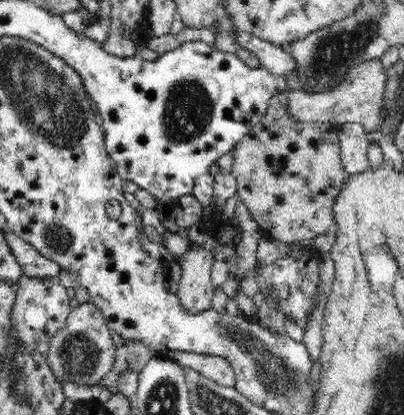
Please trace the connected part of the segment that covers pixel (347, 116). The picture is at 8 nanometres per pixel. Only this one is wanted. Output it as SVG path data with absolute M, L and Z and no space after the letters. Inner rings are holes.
M378 59L358 64L346 72L346 76L340 80L338 86L322 92L304 92L287 88L279 96L285 100L285 112L290 117L302 122L330 123L337 126L342 124L361 125L366 132L376 132L380 128L380 110L383 106L387 76L385 69Z

